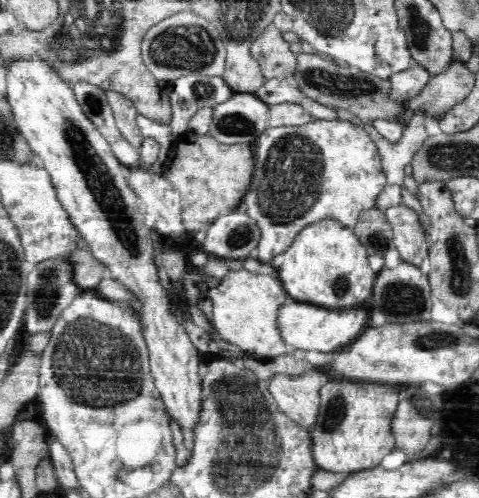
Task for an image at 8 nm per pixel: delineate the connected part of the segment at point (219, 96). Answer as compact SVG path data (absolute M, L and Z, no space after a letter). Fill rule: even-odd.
M193 73L177 78L171 84L172 124L170 125L173 139L187 131L192 117L203 107L215 107L224 103L235 92L226 80L218 76Z

